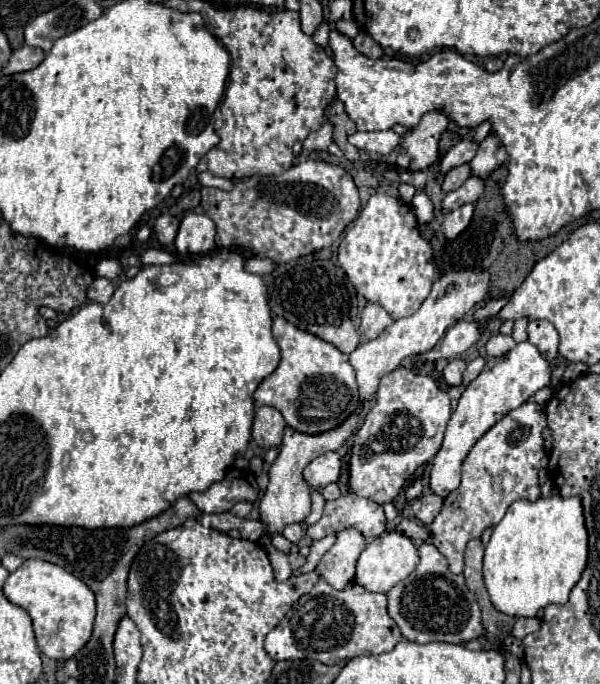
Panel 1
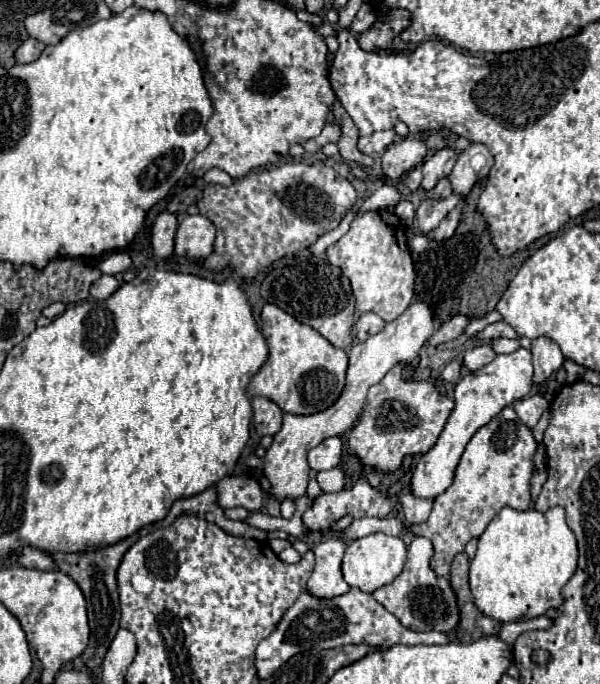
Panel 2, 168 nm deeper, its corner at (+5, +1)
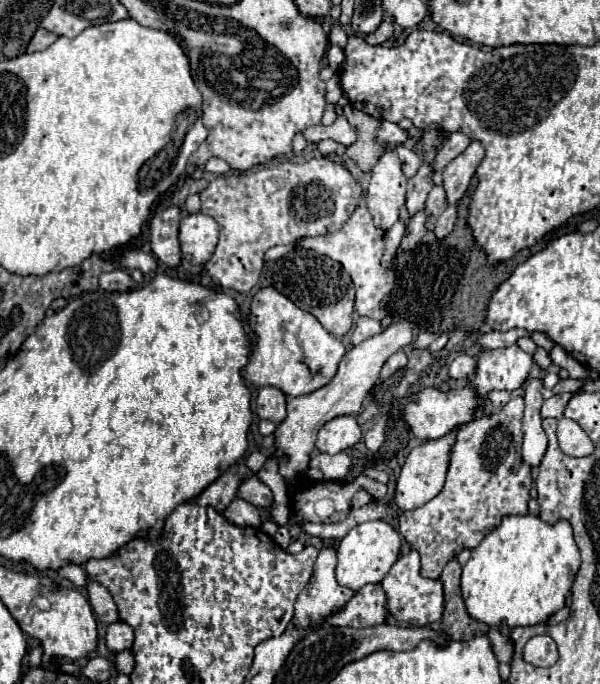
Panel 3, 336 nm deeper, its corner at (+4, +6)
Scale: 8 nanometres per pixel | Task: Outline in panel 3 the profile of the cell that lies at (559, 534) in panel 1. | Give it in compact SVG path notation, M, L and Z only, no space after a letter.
M526 514L526 516L504 516L502 524L492 530L480 546L472 550L470 560L462 568L462 600L466 604L468 614L484 622L488 626L534 626L546 622L552 614L556 614L560 608L564 608L566 596L570 594L574 576L580 566L580 550L576 548L576 542L572 538L572 526L568 522L558 522L554 526L542 522L538 516Z

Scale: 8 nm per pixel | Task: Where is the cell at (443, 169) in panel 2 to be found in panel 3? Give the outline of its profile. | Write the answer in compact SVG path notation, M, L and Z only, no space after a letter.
M422 164L420 170L416 172L416 176L408 178L408 192L406 192L406 212L412 218L418 210L424 208L424 200L430 192L430 188L434 186L432 180L432 166L430 164Z

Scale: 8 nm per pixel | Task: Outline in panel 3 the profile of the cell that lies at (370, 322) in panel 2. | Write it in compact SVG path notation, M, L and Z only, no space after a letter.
M360 318L360 320L356 322L356 328L354 328L352 336L350 336L350 344L356 346L356 344L360 344L362 340L372 338L372 336L376 336L376 334L380 334L380 332L382 332L382 326L380 326L378 320Z

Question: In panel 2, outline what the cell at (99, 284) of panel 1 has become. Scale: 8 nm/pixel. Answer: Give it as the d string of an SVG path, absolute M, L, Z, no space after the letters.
M101 275L93 285L91 285L91 297L95 299L107 299L115 289L119 287L117 279L111 275Z

